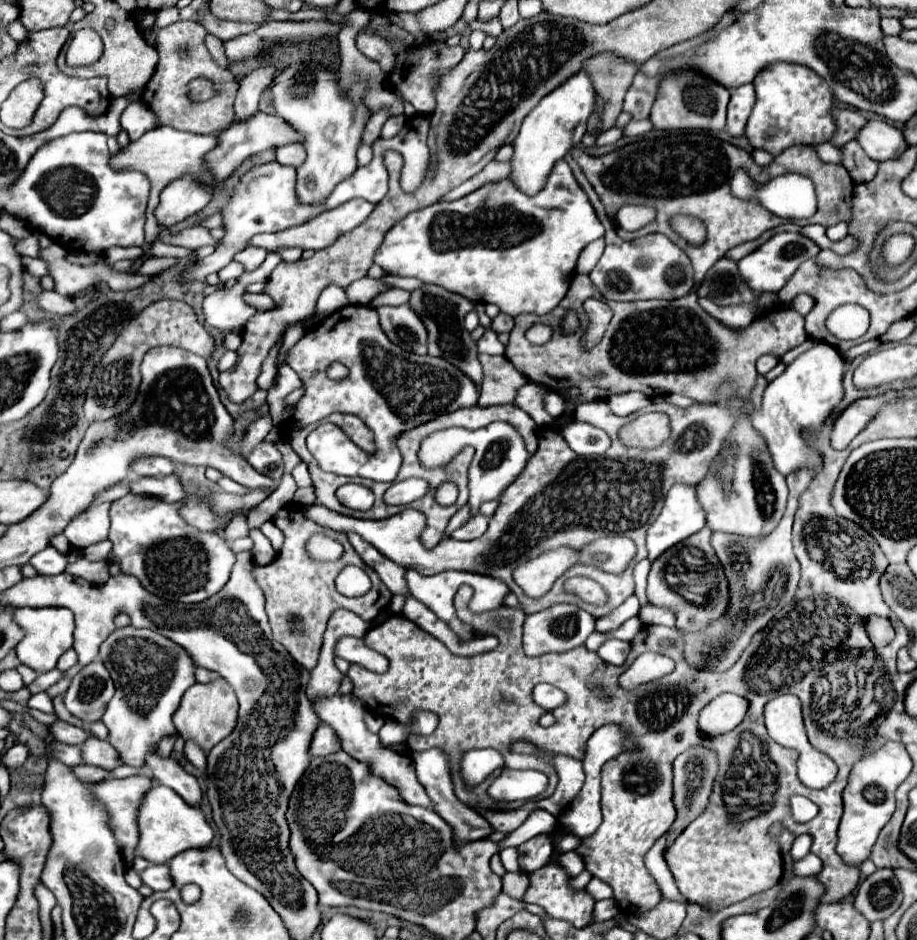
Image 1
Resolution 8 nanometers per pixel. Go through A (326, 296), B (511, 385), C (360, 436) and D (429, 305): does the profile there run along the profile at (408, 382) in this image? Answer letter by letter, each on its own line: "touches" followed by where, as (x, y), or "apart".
A: touches (337, 309)
B: touches (479, 395)
C: touches (367, 426)
D: touches (456, 367)

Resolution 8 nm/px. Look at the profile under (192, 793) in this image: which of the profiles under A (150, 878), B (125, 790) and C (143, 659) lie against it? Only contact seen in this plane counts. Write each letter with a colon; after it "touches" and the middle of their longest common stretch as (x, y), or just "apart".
A: apart
B: touches (152, 776)
C: touches (146, 754)

